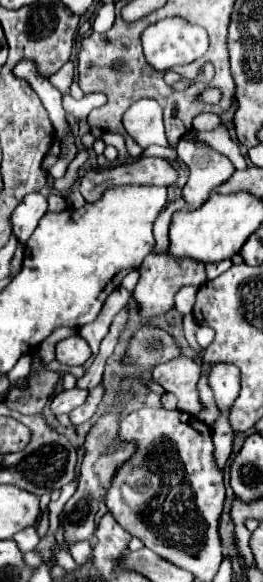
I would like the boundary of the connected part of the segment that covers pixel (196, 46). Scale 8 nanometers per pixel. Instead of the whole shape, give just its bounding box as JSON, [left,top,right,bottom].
[141,18,207,72]

